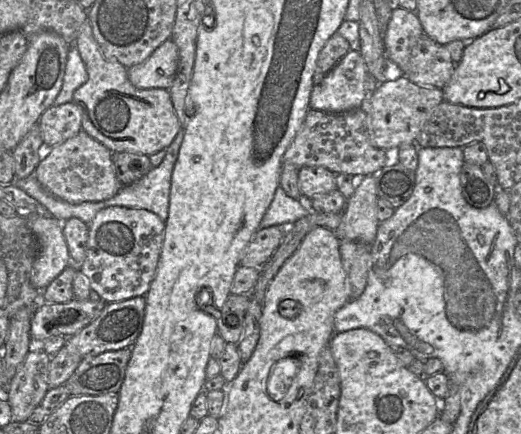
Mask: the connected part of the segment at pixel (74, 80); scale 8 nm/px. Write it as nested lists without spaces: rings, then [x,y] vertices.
[[[72,45],[67,55],[62,88],[54,101],[54,105],[62,105],[73,101],[74,92],[88,80],[88,72],[77,48]]]

